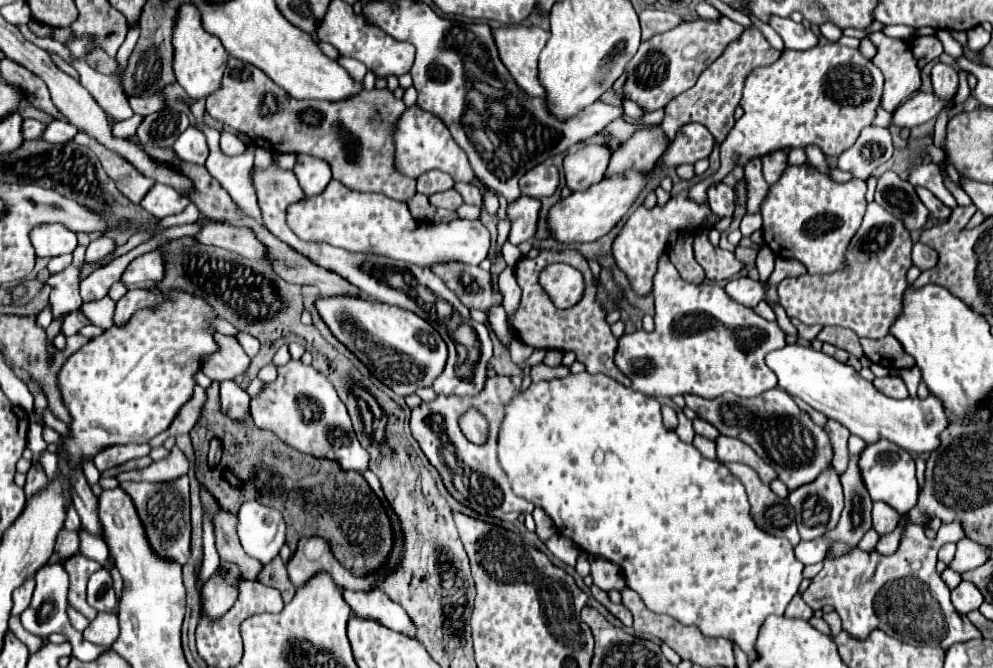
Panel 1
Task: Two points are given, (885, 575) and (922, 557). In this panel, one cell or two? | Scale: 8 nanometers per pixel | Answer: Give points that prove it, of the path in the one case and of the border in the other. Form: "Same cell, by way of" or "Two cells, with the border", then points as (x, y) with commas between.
Same cell, by way of (905, 553)

